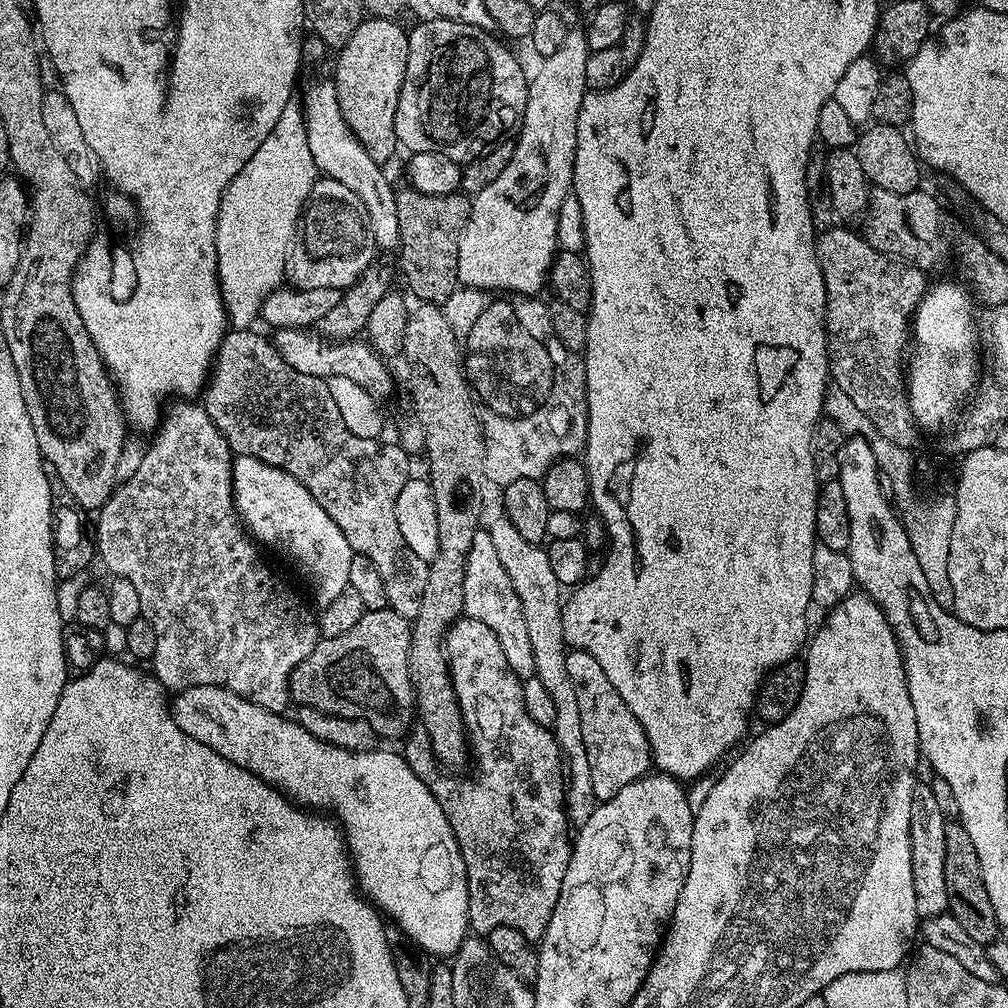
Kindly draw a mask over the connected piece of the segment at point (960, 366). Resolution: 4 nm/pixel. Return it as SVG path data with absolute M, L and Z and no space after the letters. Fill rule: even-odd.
M936 284L933 288L931 285L912 317L906 387L912 419L921 429L940 428L944 420L955 421L977 391L982 376L982 344L978 332L976 336L976 320L972 317L974 296L960 284Z

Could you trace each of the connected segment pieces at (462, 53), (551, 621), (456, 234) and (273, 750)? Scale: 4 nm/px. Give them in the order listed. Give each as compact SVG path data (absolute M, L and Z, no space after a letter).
M429 19L408 32L406 74L394 118L396 139L399 147L408 148L409 153L437 152L464 166L479 160L508 135L519 133L530 76L503 44L505 41L495 40L488 28L470 26L461 20Z
M507 518L499 519L487 525L486 531L490 534L490 542L494 542L498 559L502 561L502 566L506 566L506 574L510 574L518 602L522 602L526 630L530 630L530 646L534 649L536 676L542 686L546 686L546 692L554 702L551 729L566 761L568 819L573 825L579 826L586 822L586 818L590 818L590 814L594 814L598 801L594 794L594 781L590 779L590 758L586 758L586 746L582 742L578 698L574 695L574 682L570 682L570 673L566 670L569 649L566 647L566 637L562 634L562 585L558 578L554 578L547 551L540 544L526 542L526 538L522 538L522 534L518 534L514 528L514 522Z
M411 186L401 187L396 193L398 226L400 227L400 268L404 271L407 291L425 304L443 306L448 295L458 287L458 242L472 209L471 199L464 194L427 196Z
M190 686L189 688L179 689L173 696L176 697L173 700L171 697L170 711L174 722L190 738L194 738L199 744L210 746L210 750L222 754L222 758L226 758L230 762L242 766L247 772L253 772L255 776L262 778L267 784L271 784L277 792L287 796L289 800L295 802L297 805L303 806L308 810L327 810L335 817L344 833L344 842L348 846L348 855L352 858L352 867L356 873L356 882L361 893L389 921L394 922L395 927L401 928L416 947L427 952L429 957L432 958L451 958L456 955L456 951L460 949L460 943L466 939L470 932L470 925L468 923L468 875L466 874L466 866L464 865L464 859L460 853L460 847L456 841L454 830L450 826L450 822L446 818L446 814L442 810L438 798L430 792L430 788L426 786L425 782L422 782L418 778L412 767L404 761L404 757L399 751L380 752L381 750L373 750L370 752L351 752L350 750L342 750L338 746L327 744L318 738L314 738L314 734L310 734L310 730L302 727L295 718L288 717L287 720L287 715L266 710L262 706L258 706L254 702L250 702L246 698L242 698L238 694L226 690L222 686Z

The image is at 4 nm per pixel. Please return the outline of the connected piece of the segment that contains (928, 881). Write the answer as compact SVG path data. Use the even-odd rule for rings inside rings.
M926 784L917 785L912 800L913 820L911 822L911 866L913 867L914 900L917 915L928 919L932 916L940 916L947 911L949 895L946 894L946 838L945 830L948 825L948 818L942 814L942 810L935 801L931 787Z

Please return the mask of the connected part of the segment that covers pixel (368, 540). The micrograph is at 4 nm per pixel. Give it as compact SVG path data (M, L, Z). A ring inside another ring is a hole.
M256 330L224 333L202 393L202 406L236 456L258 458L264 464L278 466L298 478L298 482L314 494L318 506L322 506L322 510L334 518L338 530L346 534L346 542L350 542L353 553L370 558L370 562L378 566L378 574L382 574L382 582L386 585L388 607L410 622L415 620L422 606L422 594L426 594L429 561L418 558L418 554L406 546L406 538L402 538L402 530L398 530L398 514L394 514L398 494L402 494L402 486L410 479L409 453L396 442L384 444L383 439L371 440L350 434L346 422L342 422L342 414L338 414L338 406L334 406L334 398L330 398L327 383L294 370L273 341L268 336L259 336Z

